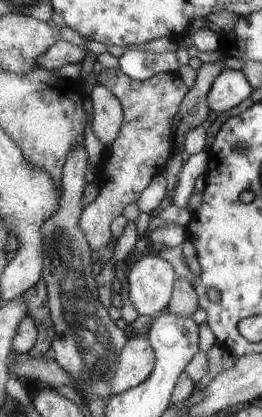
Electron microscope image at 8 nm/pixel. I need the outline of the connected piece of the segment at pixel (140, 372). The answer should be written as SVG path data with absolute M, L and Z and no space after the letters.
M140 335L130 337L120 351L117 371L112 379L112 395L144 382L155 367L155 352L149 338Z

